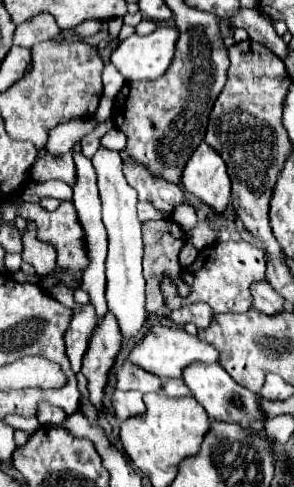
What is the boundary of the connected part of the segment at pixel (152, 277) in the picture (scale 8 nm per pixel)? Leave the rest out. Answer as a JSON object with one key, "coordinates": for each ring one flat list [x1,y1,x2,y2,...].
{"coordinates":[[169,218,163,220,151,220,151,222,143,222,143,244,145,244,145,256,143,256,143,276,147,280,147,302,145,302,145,310,149,314,155,314,159,308,163,308,163,296,159,290,159,280,163,272,169,272,175,276,175,284,177,288,183,284,179,280,179,252,183,248,183,244,187,242,187,234,181,230,179,224,175,224]]}

